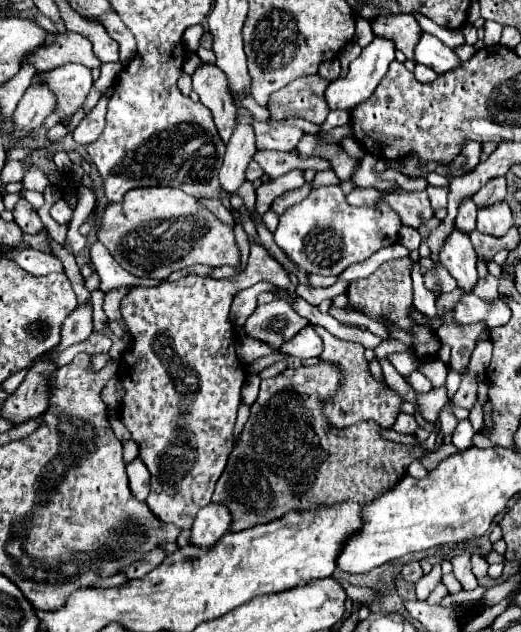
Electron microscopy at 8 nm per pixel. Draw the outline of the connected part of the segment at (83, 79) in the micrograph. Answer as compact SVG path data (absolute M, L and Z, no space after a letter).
M65 64L63 68L53 68L45 74L39 74L39 80L45 82L57 96L55 110L43 122L43 128L47 130L57 124L65 124L65 120L81 108L93 84L91 70L81 64Z

